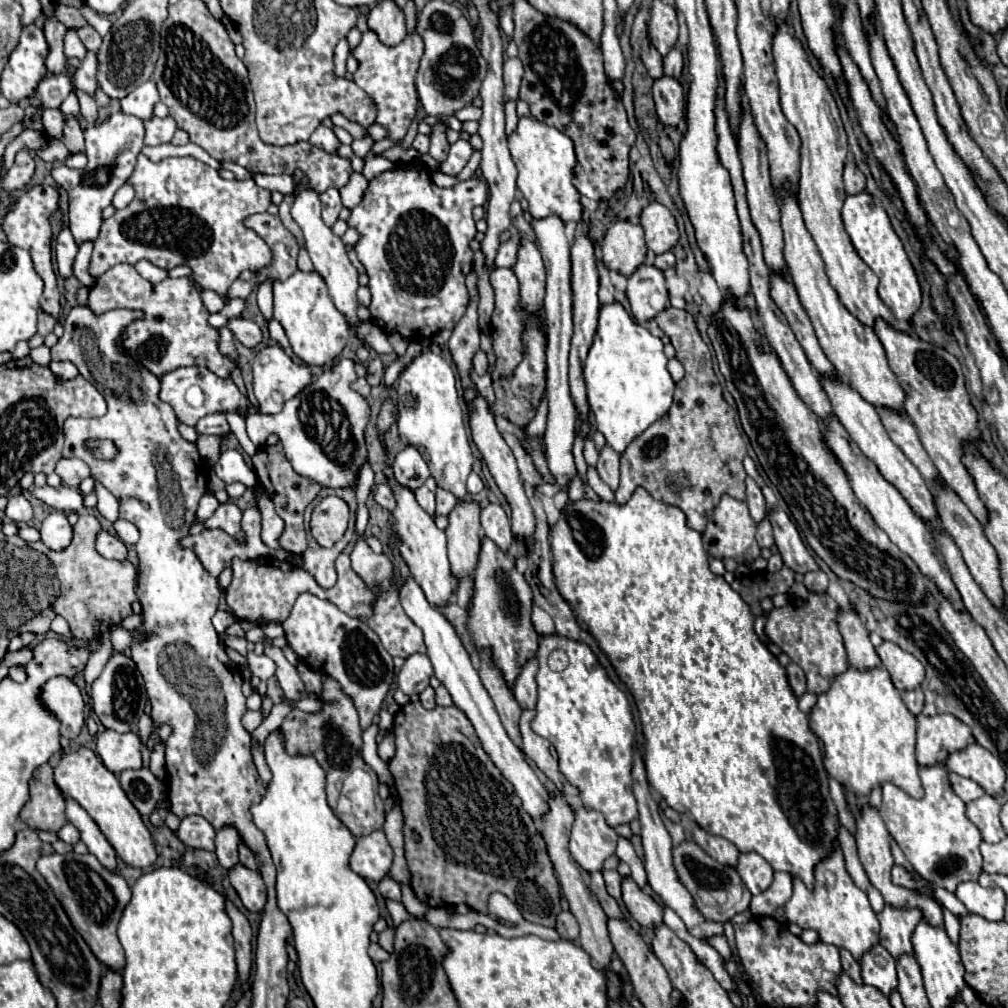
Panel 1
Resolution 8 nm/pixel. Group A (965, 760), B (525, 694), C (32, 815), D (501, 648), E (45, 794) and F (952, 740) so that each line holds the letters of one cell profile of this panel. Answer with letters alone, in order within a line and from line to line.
A
B
C E
D
F

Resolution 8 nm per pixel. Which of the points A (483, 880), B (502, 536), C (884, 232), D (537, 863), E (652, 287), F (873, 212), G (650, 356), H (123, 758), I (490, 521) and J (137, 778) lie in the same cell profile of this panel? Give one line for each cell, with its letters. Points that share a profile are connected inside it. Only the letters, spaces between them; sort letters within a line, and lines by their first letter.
A D
B I
C F
E
G
H
J

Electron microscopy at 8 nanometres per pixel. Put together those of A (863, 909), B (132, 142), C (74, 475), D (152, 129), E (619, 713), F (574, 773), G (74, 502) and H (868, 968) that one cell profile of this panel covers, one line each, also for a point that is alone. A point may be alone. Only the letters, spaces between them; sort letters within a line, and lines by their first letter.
A
B
C
D
E F
G
H

